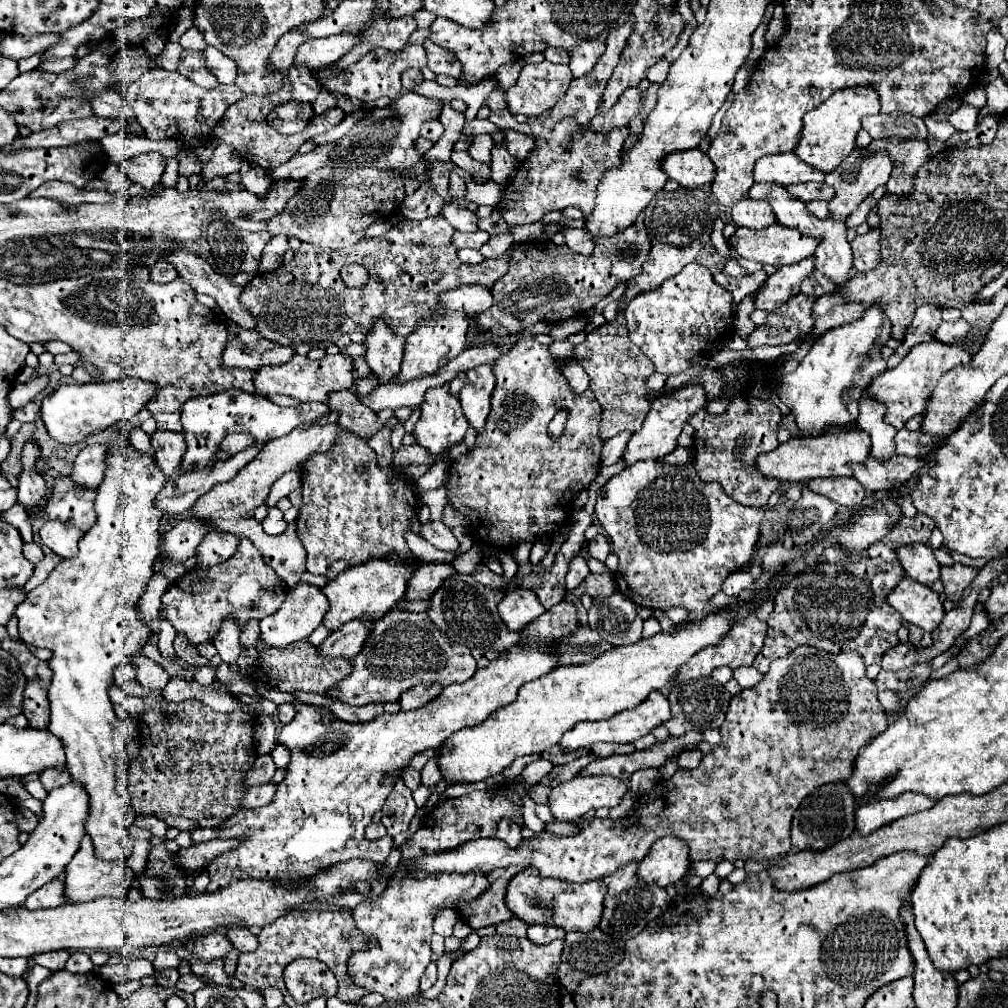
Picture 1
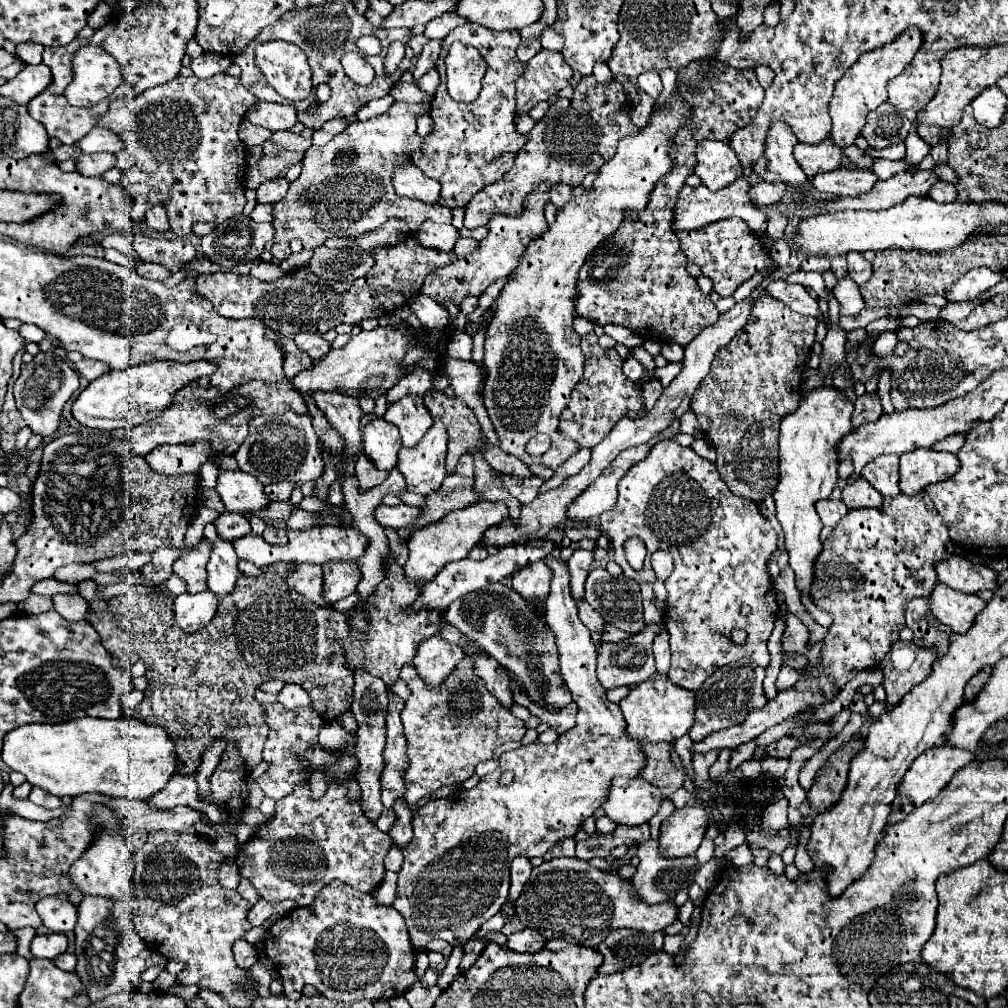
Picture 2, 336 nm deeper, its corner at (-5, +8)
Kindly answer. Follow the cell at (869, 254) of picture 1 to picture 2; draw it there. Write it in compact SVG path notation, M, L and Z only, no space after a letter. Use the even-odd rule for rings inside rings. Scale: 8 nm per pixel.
M848 253L848 277L854 279L858 285L866 283L872 277L872 263L868 263L862 253Z

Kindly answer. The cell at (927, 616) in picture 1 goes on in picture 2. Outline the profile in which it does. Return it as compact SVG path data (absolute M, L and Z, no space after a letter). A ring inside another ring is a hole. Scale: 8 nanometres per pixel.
M936 583L928 599L930 613L954 633L966 633L974 617L984 609L984 601L976 595L966 595L950 589L948 585Z

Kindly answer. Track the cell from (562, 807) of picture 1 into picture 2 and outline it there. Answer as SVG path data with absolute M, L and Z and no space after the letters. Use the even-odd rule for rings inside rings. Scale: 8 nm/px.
M616 777L612 779L602 809L616 823L640 825L656 815L660 803L660 789L642 777Z

